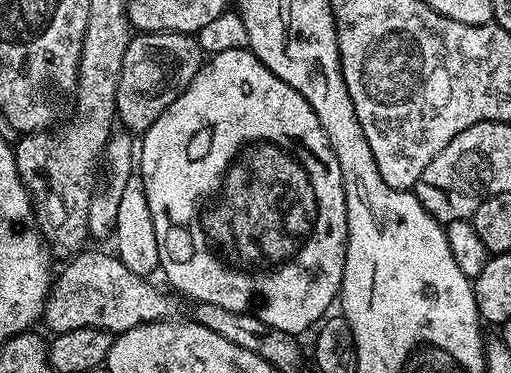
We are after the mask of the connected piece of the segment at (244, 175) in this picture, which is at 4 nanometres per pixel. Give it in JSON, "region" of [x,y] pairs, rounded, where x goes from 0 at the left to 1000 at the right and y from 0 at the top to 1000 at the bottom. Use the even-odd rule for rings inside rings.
{"region":[[[489,129],[432,137],[419,145],[411,158],[399,161],[391,174],[382,209],[370,223],[370,233],[362,233],[362,244],[346,265],[339,265],[339,276],[331,276],[331,287],[323,287],[323,298],[315,298],[315,308],[307,308],[307,319],[288,349],[276,359],[274,383],[268,389],[268,469],[280,485],[280,509],[288,525],[292,544],[292,576],[295,579],[295,622],[307,630],[307,673],[311,676],[311,721],[315,732],[327,740],[327,753],[344,775],[344,788],[360,786],[362,794],[374,796],[376,810],[391,807],[393,812],[421,812],[425,823],[440,823],[440,834],[472,834],[474,839],[491,839],[503,855],[511,855],[519,866],[526,866],[526,877],[544,877],[548,887],[560,893],[575,893],[591,898],[601,879],[622,874],[626,863],[642,847],[648,815],[658,815],[659,799],[665,794],[671,769],[671,729],[675,727],[675,684],[679,681],[679,536],[675,534],[675,512],[671,509],[671,472],[667,469],[667,448],[659,437],[659,416],[652,416],[652,394],[644,394],[644,373],[636,373],[636,351],[628,351],[628,330],[620,330],[620,308],[613,308],[613,287],[605,287],[601,268],[581,244],[573,244],[573,233],[566,233],[542,201],[534,201],[517,174],[499,153]]]}

